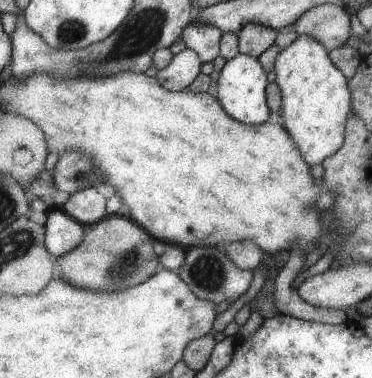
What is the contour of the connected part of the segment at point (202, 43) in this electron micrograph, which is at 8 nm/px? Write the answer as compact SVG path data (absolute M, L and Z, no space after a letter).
M194 22L183 30L182 38L188 49L196 51L204 62L212 62L219 55L219 46L223 31L210 24Z

